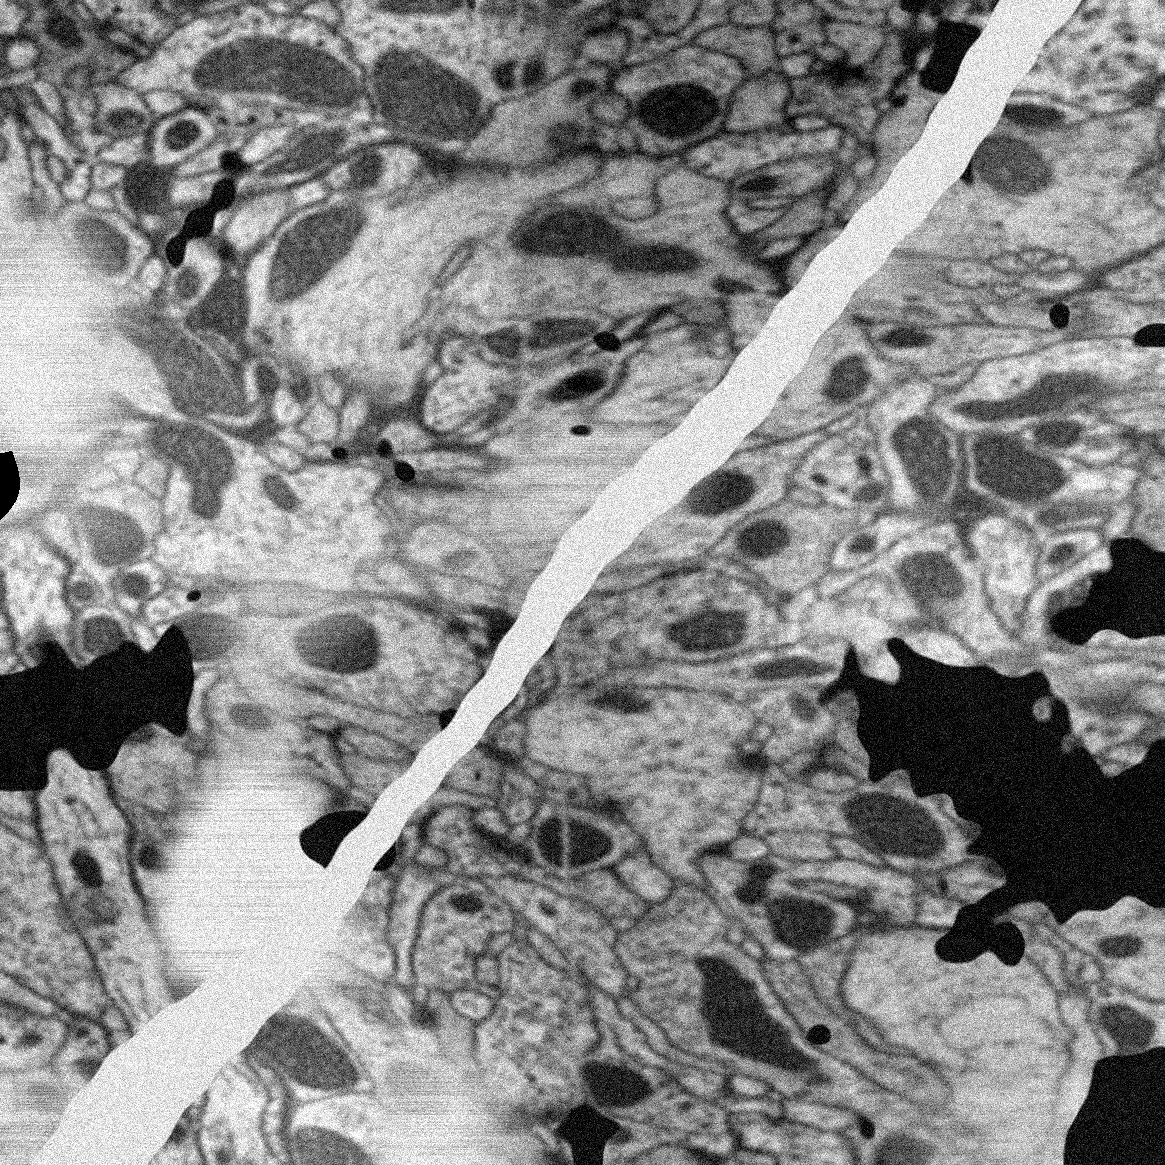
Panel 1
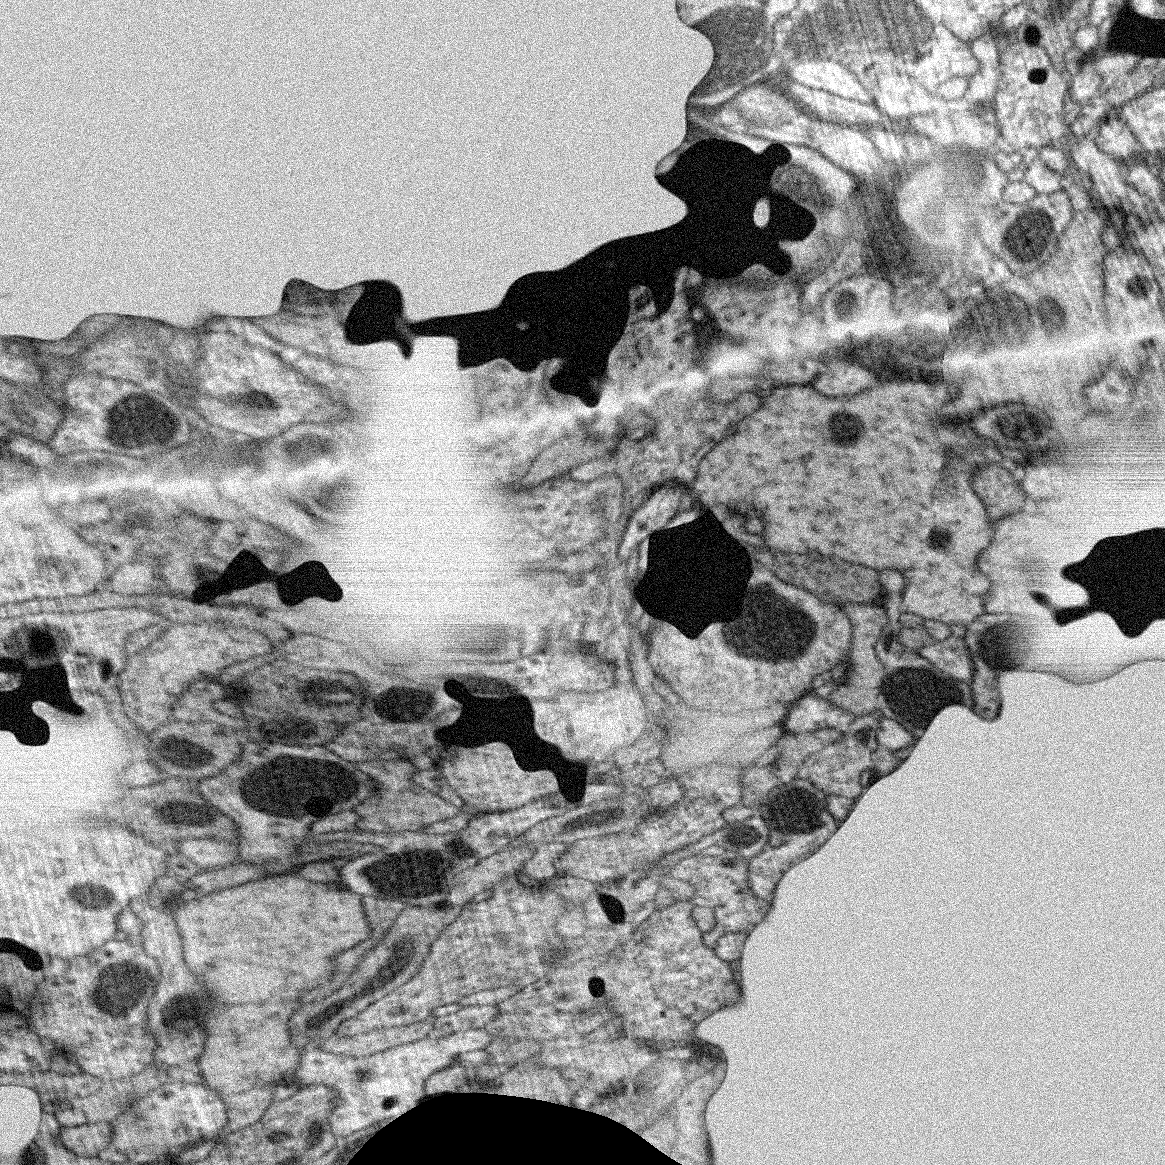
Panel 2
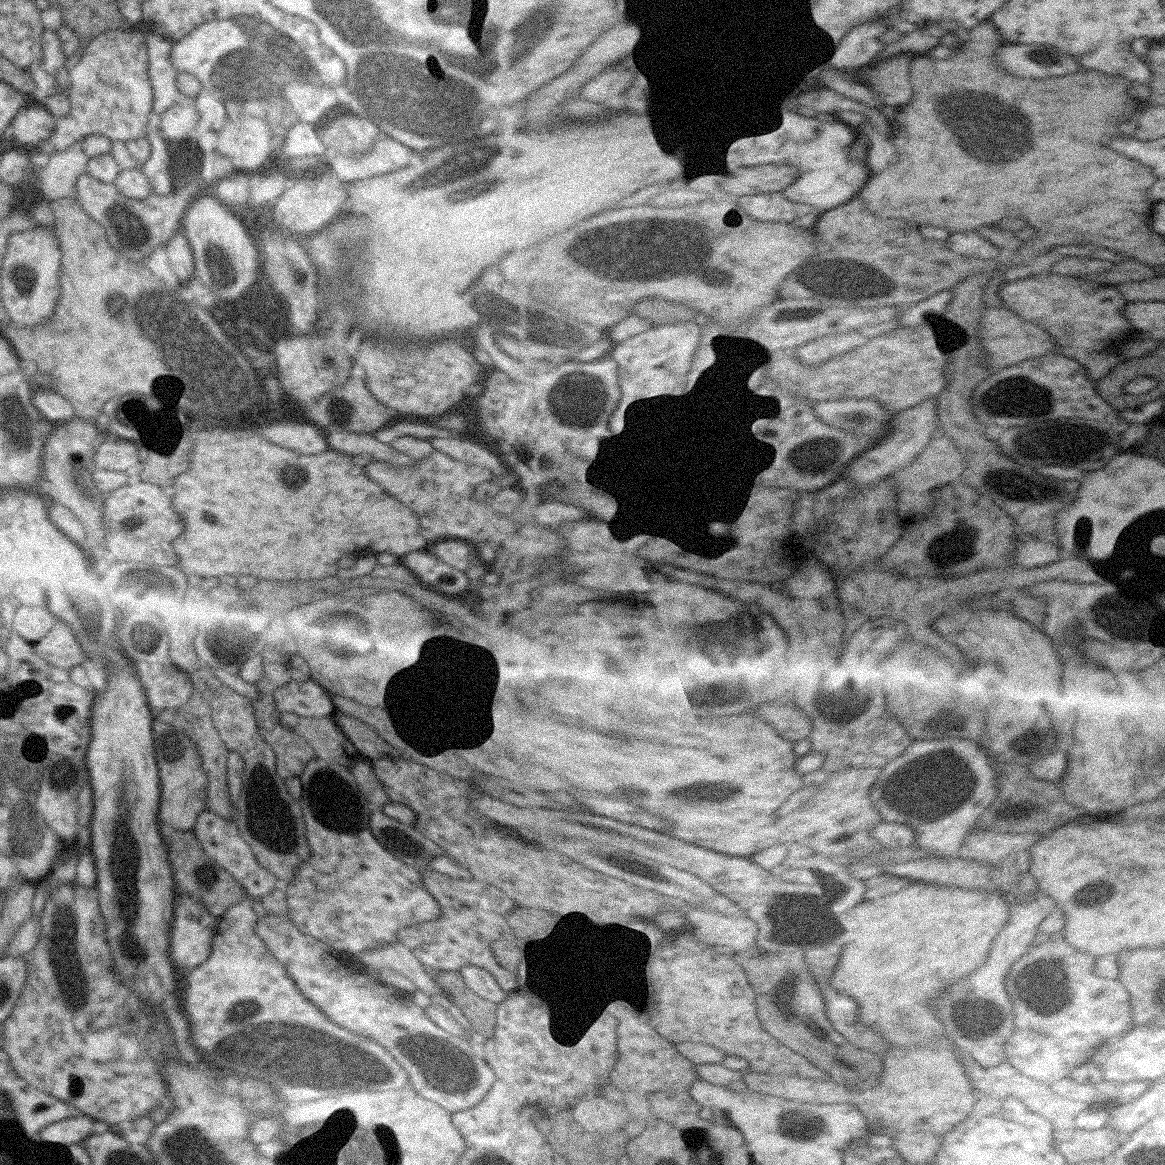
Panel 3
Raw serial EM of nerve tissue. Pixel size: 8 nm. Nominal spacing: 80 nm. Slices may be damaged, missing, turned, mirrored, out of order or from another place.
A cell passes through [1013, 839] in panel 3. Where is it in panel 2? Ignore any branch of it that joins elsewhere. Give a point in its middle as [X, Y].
[211, 855]

